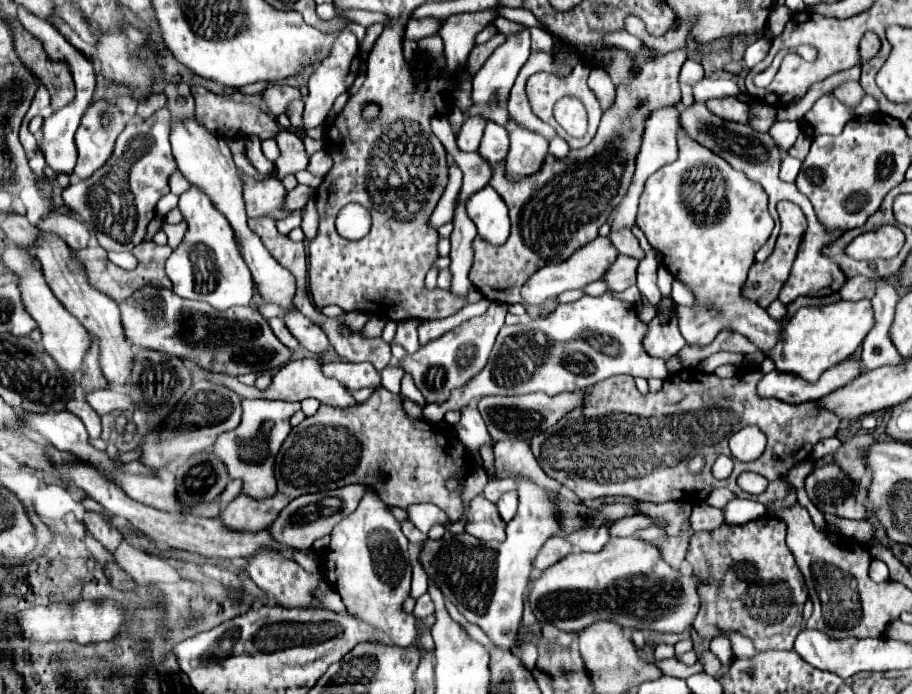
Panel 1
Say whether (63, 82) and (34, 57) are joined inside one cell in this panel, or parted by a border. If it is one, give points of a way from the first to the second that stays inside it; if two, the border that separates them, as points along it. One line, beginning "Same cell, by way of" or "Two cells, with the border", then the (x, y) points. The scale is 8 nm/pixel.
Same cell, by way of (46, 74)

